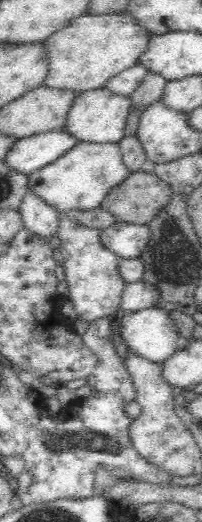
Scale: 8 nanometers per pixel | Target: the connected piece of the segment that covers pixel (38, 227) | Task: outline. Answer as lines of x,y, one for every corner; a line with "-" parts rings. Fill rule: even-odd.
27,191
20,204
19,212
23,227
33,235
49,241
58,236
59,217
53,207
43,202
35,193

